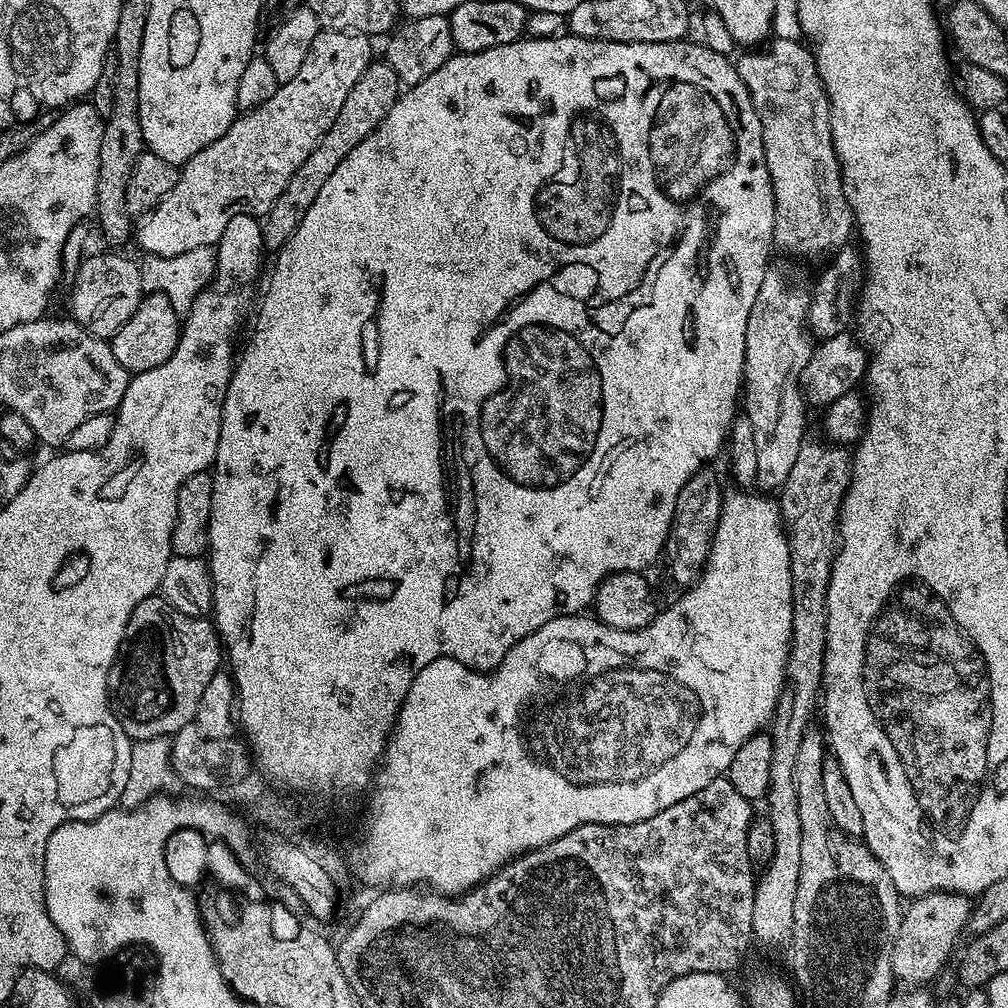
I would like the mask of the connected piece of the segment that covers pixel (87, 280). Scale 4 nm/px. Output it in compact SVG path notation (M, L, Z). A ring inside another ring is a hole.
M104 250L101 256L85 255L80 261L72 284L71 319L91 334L110 338L138 310L145 295L144 283L140 277L142 268L132 260L112 250Z

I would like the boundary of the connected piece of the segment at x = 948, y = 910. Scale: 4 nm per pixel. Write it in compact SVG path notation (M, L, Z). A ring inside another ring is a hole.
M928 892L926 895L915 897L905 907L899 922L898 933L892 943L891 964L893 975L908 984L908 986L922 986L930 981L944 966L954 948L960 934L967 927L969 916L973 910L971 899L963 893L954 892Z

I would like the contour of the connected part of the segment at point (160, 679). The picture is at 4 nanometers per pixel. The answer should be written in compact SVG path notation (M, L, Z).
M160 594L138 602L128 616L128 625L122 633L122 651L111 672L107 673L106 688L118 709L121 728L133 741L171 737L187 723L195 721L206 686L222 668L220 633L211 619L203 620L200 616L203 615L193 614L183 607L170 606L170 602Z

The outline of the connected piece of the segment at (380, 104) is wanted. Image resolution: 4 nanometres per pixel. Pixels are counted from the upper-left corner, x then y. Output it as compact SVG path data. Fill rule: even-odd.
M373 62L368 65L368 69L364 71L362 78L358 78L358 82L354 82L354 92L346 94L346 102L342 102L342 110L338 110L338 121L340 122L360 119L352 124L352 136L340 136L341 125L339 123L332 124L330 130L326 130L326 134L322 134L318 146L314 146L310 158L306 158L306 162L302 162L302 166L298 166L298 170L294 170L290 182L286 182L282 194L278 194L272 209L265 212L262 217L265 249L279 250L291 238L294 230L298 230L298 222L302 222L302 218L306 214L306 210L313 204L314 198L318 198L326 178L330 178L330 174L334 174L334 170L338 170L338 162L342 162L342 158L346 154L350 154L350 150L354 150L354 146L358 146L358 142L367 138L380 125L386 114L390 114L390 110L399 98L401 91L402 85L398 74L394 74L394 70L389 64ZM363 88L365 98L372 100L374 107L380 108L376 113L367 112L366 109L360 108L359 95L357 94L362 93ZM332 148L336 151L333 156Z

